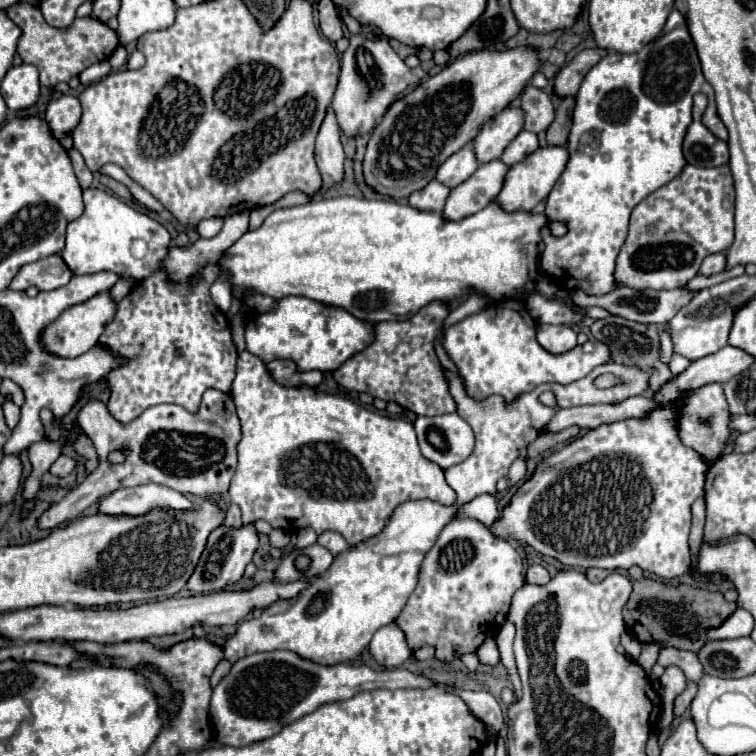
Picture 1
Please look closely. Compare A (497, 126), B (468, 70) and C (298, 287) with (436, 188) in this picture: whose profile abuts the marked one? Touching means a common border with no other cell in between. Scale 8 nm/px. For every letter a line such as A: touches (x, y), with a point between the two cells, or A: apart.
A: apart
B: touches (418, 189)
C: touches (422, 209)

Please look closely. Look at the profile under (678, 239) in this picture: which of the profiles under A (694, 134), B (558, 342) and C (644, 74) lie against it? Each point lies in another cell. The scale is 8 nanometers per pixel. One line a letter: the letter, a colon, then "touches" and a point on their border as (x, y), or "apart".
A: touches (705, 166)
B: apart
C: touches (629, 218)

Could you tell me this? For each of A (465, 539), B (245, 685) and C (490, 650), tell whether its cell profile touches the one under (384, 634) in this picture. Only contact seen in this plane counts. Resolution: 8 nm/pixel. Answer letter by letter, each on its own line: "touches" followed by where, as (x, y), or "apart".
A: touches (405, 635)
B: touches (389, 668)
C: apart

